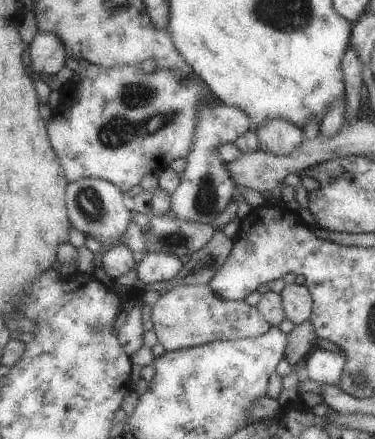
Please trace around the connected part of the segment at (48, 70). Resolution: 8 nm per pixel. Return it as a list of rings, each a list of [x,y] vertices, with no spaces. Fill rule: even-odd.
[[[37,32],[28,49],[27,70],[35,79],[57,73],[67,58],[61,40],[51,32]]]

